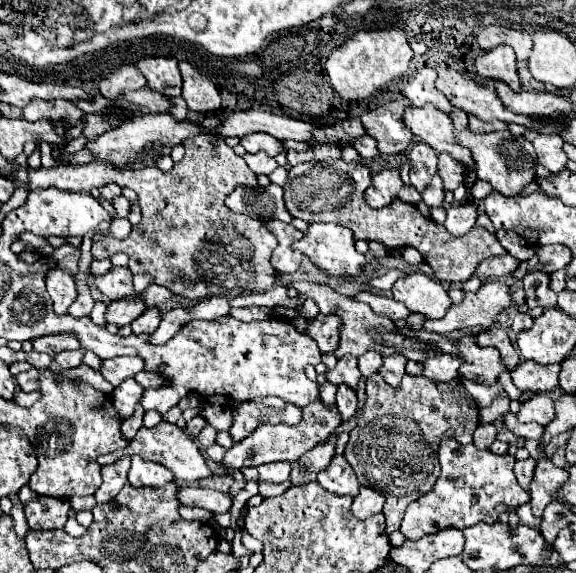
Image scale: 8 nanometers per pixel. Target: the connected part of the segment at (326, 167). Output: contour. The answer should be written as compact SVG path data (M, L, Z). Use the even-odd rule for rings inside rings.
M342 159L320 161L320 163L300 163L290 167L288 181L284 185L284 201L288 211L296 219L308 223L332 221L354 231L354 239L380 241L386 247L404 249L414 247L422 253L424 261L434 269L434 275L440 281L466 281L474 275L476 267L490 257L506 255L506 249L498 239L484 227L472 227L464 237L454 237L442 225L422 217L416 205L396 199L392 205L382 209L372 209L364 201L364 191L372 183L371 172L362 163L346 163Z

